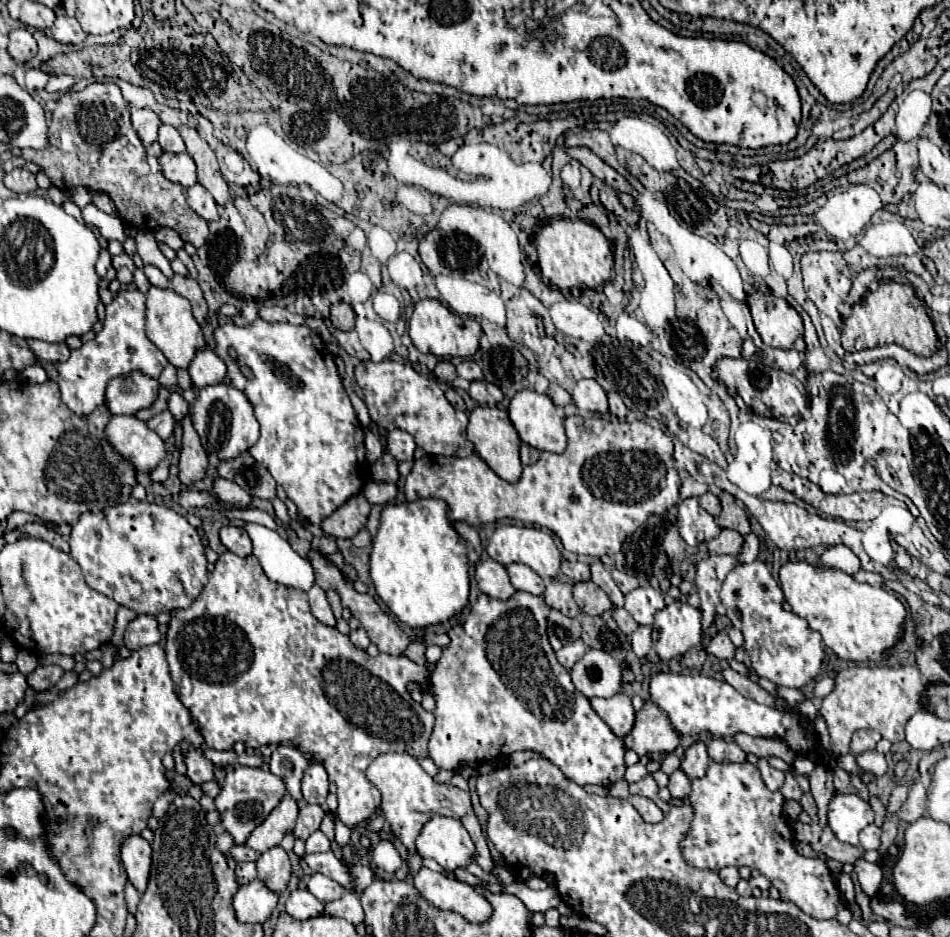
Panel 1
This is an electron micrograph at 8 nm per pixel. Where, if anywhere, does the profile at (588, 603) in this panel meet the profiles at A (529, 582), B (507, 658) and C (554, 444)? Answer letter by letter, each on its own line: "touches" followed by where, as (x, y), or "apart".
A: apart
B: apart
C: apart

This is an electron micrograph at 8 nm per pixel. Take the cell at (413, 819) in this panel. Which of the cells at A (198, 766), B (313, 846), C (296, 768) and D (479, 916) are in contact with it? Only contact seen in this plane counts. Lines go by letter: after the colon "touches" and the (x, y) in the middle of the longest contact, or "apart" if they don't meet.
A: apart
B: apart
C: apart
D: touches (418, 872)

